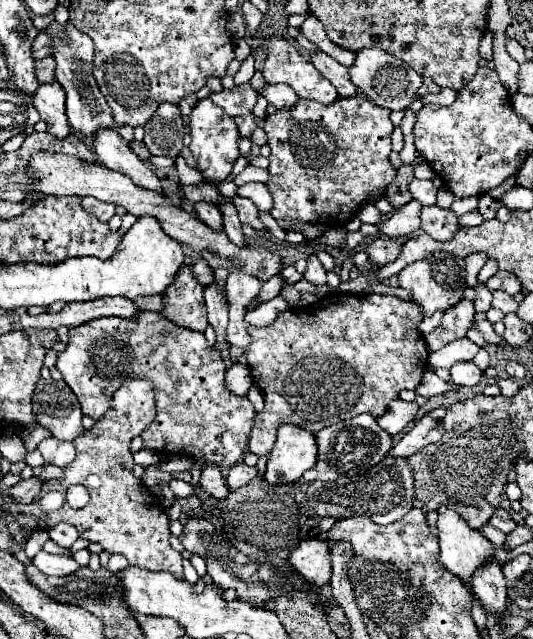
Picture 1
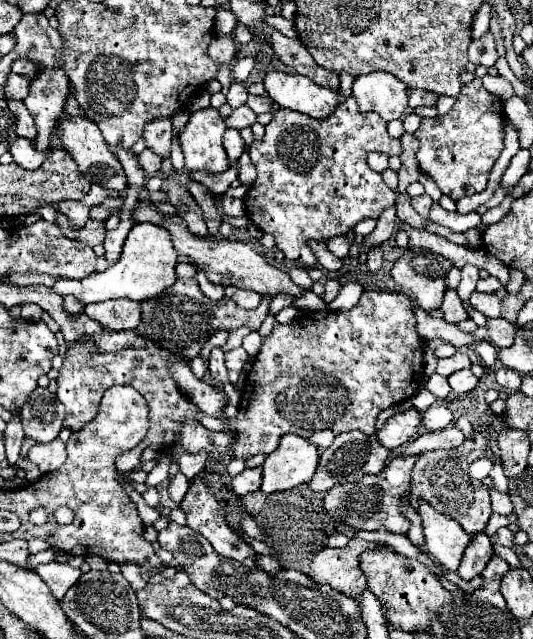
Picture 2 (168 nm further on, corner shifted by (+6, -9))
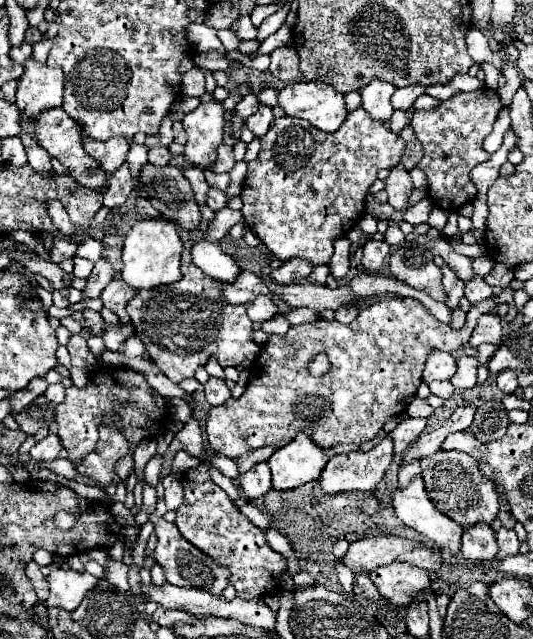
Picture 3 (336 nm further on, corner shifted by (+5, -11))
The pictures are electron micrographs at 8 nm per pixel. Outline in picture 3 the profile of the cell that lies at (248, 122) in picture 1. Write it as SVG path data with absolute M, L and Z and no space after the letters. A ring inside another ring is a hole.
M221 145L217 149L217 163L213 165L215 173L229 173L235 167L235 155L233 155L233 147L229 145Z

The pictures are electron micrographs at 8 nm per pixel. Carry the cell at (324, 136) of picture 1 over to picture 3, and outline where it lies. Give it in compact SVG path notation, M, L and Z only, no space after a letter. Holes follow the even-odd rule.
M361 107L355 109L355 111L351 111L351 113L347 115L345 123L343 123L335 133L317 131L317 127L305 123L303 119L295 119L295 117L283 115L283 117L275 119L273 125L269 127L269 131L261 137L261 151L259 151L257 159L249 163L249 171L247 171L247 177L245 177L245 183L243 183L243 191L241 191L241 199L243 199L243 209L241 209L241 213L243 213L245 225L247 225L247 227L267 245L267 249L273 251L275 257L281 259L281 261L289 261L289 259L293 259L293 257L301 257L301 259L309 259L309 263L313 263L313 265L327 265L329 259L331 259L331 255L333 255L333 243L335 243L335 239L347 235L347 233L357 225L357 221L363 217L363 213L365 213L365 197L367 197L369 187L375 183L377 173L379 173L381 169L393 169L395 165L399 165L403 153L405 153L405 141L403 141L399 135L391 133L389 121L375 121L375 119L371 119L371 115L369 115L365 109L361 109Z

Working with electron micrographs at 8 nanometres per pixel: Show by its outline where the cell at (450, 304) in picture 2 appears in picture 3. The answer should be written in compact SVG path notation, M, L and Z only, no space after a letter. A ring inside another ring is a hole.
M443 265L441 271L443 271L443 289L445 289L445 295L447 295L447 307L451 311L455 311L459 307L459 299L463 297L465 283L447 265Z

